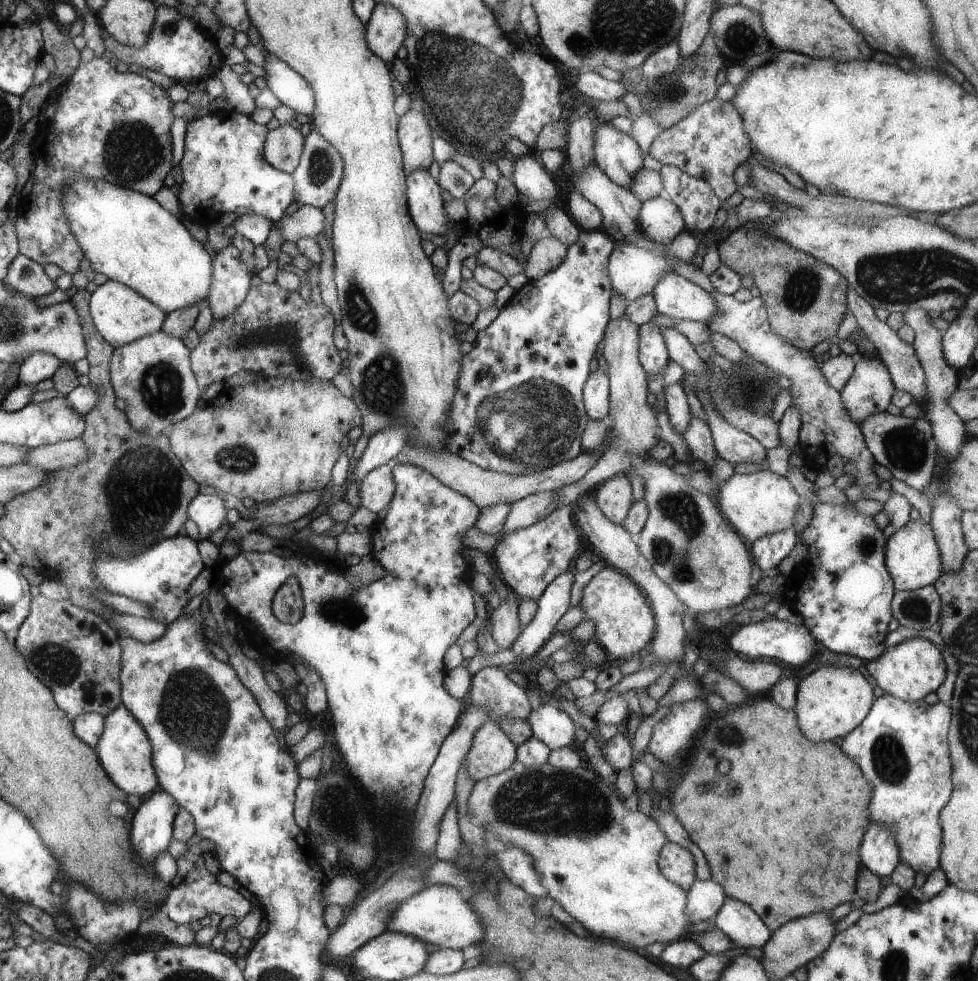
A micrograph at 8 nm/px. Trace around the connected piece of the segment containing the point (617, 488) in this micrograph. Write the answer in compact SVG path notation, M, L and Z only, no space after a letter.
M616 475L594 489L596 504L602 510L602 514L620 524L624 518L628 518L632 504L632 486L626 475Z

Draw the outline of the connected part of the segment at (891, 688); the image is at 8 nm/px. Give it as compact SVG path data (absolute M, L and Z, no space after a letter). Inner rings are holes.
M920 636L909 638L888 648L882 656L870 662L864 661L872 681L889 694L904 701L922 700L930 692L936 692L946 680L946 662L942 652L928 639Z

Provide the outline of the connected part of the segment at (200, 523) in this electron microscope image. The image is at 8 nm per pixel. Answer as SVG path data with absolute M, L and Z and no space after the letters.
M199 492L194 496L188 506L188 516L198 526L198 534L200 534L198 540L208 540L210 534L214 534L224 524L227 512L222 497L218 495Z

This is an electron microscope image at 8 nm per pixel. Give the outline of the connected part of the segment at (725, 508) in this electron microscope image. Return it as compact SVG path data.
M764 470L751 474L735 473L721 483L717 499L726 520L734 525L740 536L746 537L748 543L753 543L794 526L794 516L802 498L788 478Z

